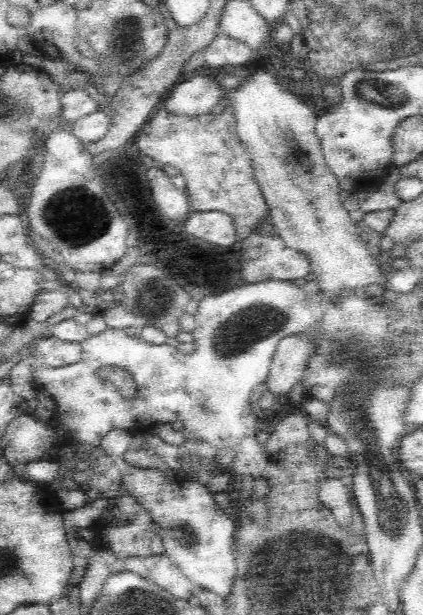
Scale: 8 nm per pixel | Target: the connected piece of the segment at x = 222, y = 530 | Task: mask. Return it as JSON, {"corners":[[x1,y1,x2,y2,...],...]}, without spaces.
{"corners":[[113,429,101,439,101,451,107,453,113,463,119,467,121,483,127,495,135,497,145,511,149,511,151,521,161,527,161,541,165,547,165,555,177,565,183,575,201,589,209,589,227,599,237,571,235,559,235,523,233,515,223,511,215,503,215,491,209,491,205,485,197,481,187,481,179,477,165,477,159,469,141,469,125,463,125,451,133,435,123,429]]}

